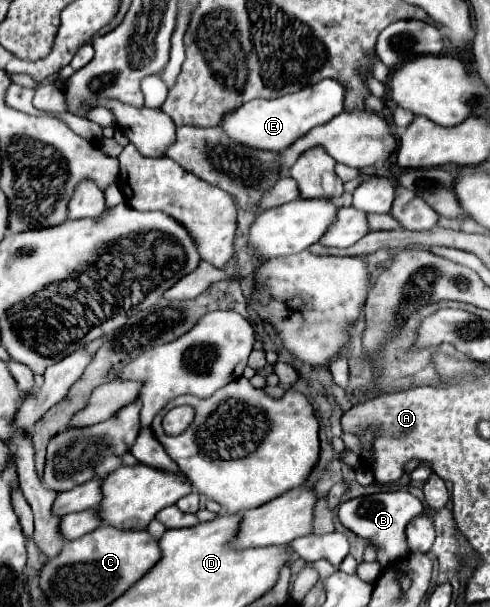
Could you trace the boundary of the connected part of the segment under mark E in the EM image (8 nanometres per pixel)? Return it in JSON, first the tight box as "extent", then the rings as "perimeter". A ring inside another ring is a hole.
{"extent":[221,79,347,151],"perimeter":[[[323,79],[315,85],[309,85],[307,89],[277,99],[253,99],[241,105],[233,115],[227,115],[221,127],[225,129],[225,133],[229,133],[229,137],[237,139],[243,145],[251,145],[255,149],[283,151],[299,137],[309,133],[313,127],[325,125],[327,121],[337,117],[343,111],[345,93],[347,89],[343,83],[335,79]]]}

